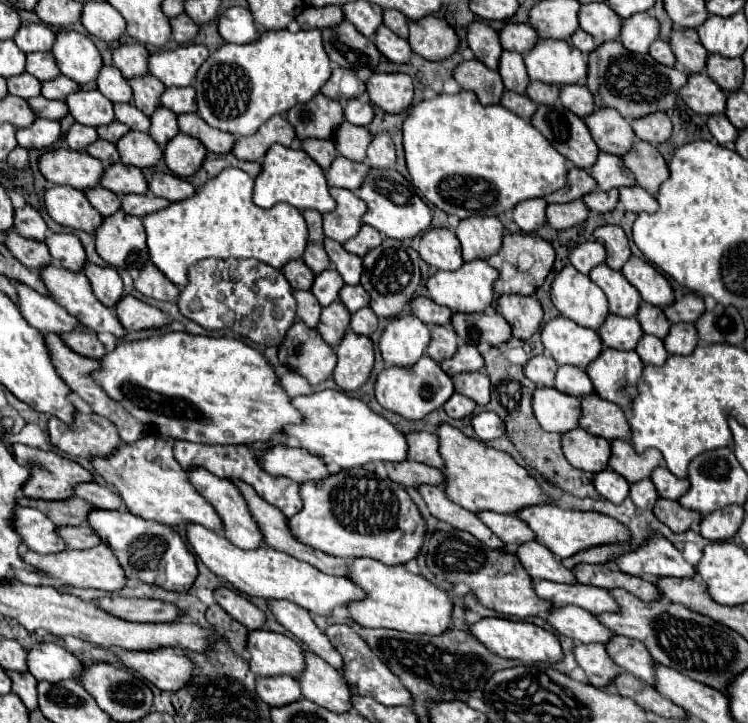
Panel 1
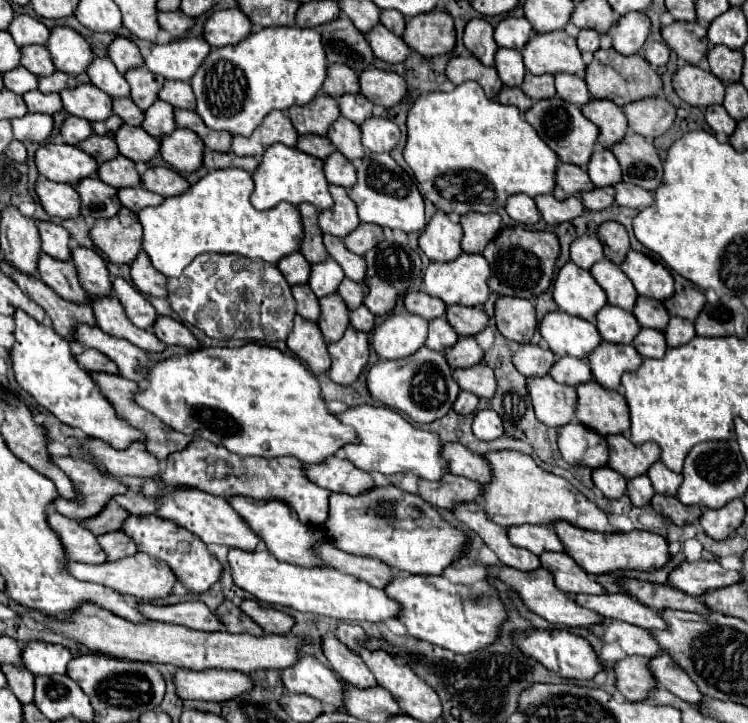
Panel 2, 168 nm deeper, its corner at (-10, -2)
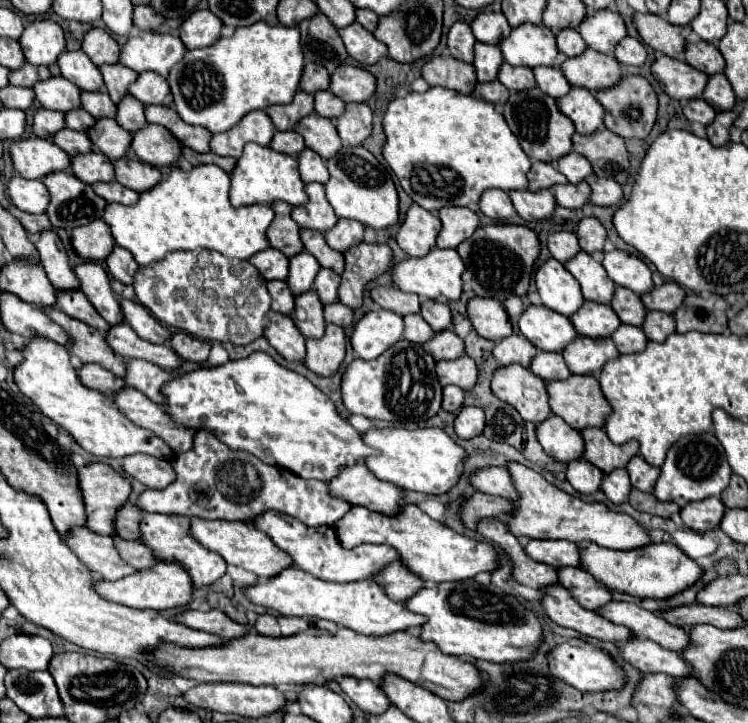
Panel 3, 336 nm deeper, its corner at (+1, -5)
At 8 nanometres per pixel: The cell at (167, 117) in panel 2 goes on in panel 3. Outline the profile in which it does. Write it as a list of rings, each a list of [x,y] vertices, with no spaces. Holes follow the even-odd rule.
[[[124,95],[116,107],[118,107],[118,111],[116,111],[114,119],[126,131],[132,133],[132,131],[144,127],[144,123],[146,123],[146,119],[144,119],[144,103],[140,103],[138,99],[132,99],[130,95]]]

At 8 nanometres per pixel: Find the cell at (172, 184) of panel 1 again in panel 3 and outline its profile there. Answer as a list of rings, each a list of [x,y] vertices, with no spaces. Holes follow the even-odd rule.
[[[122,157],[122,159],[114,161],[112,165],[114,165],[116,181],[128,189],[138,191],[138,193],[148,191],[150,187],[154,187],[162,179],[162,175],[156,167],[152,167],[144,161],[138,161],[138,159]]]

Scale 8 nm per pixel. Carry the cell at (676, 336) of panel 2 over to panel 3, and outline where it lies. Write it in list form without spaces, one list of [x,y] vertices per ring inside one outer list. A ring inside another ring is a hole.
[[[648,311],[642,323],[642,331],[650,341],[664,341],[668,335],[676,331],[674,317],[664,311]]]

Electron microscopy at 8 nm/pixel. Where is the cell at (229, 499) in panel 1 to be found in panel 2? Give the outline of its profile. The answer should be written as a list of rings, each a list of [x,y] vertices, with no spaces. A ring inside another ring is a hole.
[[[231,496],[229,502],[277,560],[291,562],[291,564],[303,564],[303,566],[323,566],[321,560],[311,552],[313,544],[327,540],[323,528],[301,524],[295,512],[291,512],[291,508],[279,500],[263,502],[263,500],[255,500],[247,496]]]

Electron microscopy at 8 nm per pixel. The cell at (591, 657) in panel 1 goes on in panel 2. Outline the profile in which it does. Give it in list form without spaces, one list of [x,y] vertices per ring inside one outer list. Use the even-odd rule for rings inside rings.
[[[625,656],[623,660],[615,662],[615,680],[617,680],[617,690],[625,696],[629,702],[639,702],[647,698],[647,692],[655,688],[655,680],[651,672],[647,670],[647,658],[639,656]]]

